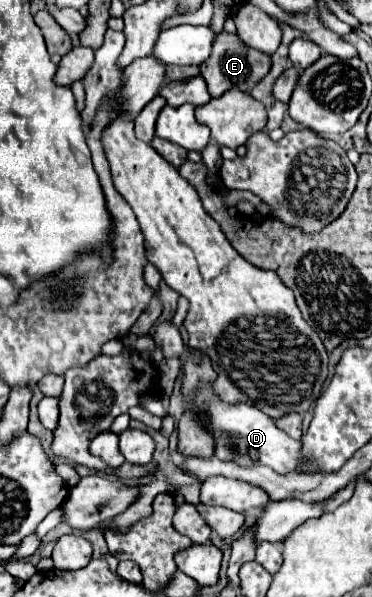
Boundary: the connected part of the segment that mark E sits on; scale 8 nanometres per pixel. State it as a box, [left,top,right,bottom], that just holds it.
[200,32,272,98]

